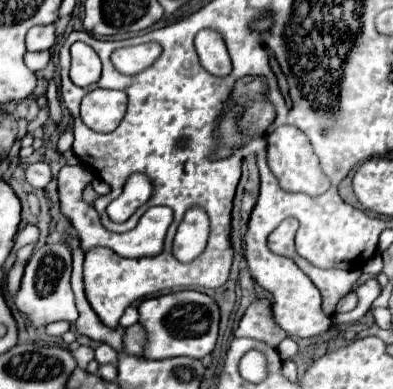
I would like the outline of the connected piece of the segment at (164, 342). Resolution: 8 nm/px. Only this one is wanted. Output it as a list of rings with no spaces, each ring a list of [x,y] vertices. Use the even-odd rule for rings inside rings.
[[[181,290],[159,298],[143,300],[139,304],[139,324],[147,332],[143,348],[145,358],[173,358],[173,356],[203,358],[211,354],[211,350],[215,348],[219,308],[207,294],[195,290]]]

